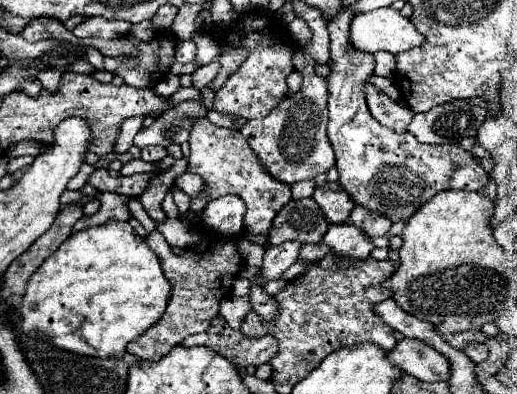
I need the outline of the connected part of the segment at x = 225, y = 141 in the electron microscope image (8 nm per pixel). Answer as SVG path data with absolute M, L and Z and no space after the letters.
M209 119L201 123L197 121L195 125L197 129L191 131L191 157L187 171L207 179L207 197L197 197L195 201L191 201L191 209L201 211L209 201L221 195L239 195L247 203L247 213L243 219L245 229L269 235L273 217L285 203L291 201L291 187L275 181L275 177L271 177L267 169L263 169L263 163L259 161L259 157L255 157L249 143L237 129L217 127L209 123Z

